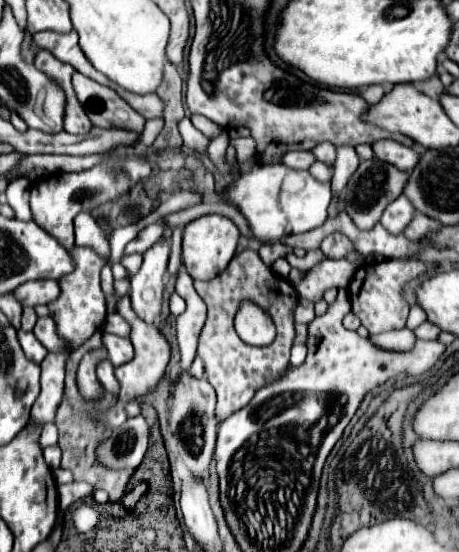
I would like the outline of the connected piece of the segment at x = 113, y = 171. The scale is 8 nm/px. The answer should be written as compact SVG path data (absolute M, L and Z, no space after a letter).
M151 118L145 124L145 130L139 138L139 142L131 148L117 148L117 154L125 154L125 160L107 160L101 166L95 166L91 170L83 170L83 172L57 172L45 178L39 178L33 182L31 186L31 214L33 220L49 234L53 234L59 244L63 248L73 248L75 244L75 236L73 236L73 218L81 212L81 210L95 210L97 206L113 200L113 198L121 198L127 196L131 192L131 188L145 176L151 174L151 166L141 158L143 154L147 154L147 146L151 146L155 142L155 138L159 136L163 128L163 120L161 118Z

